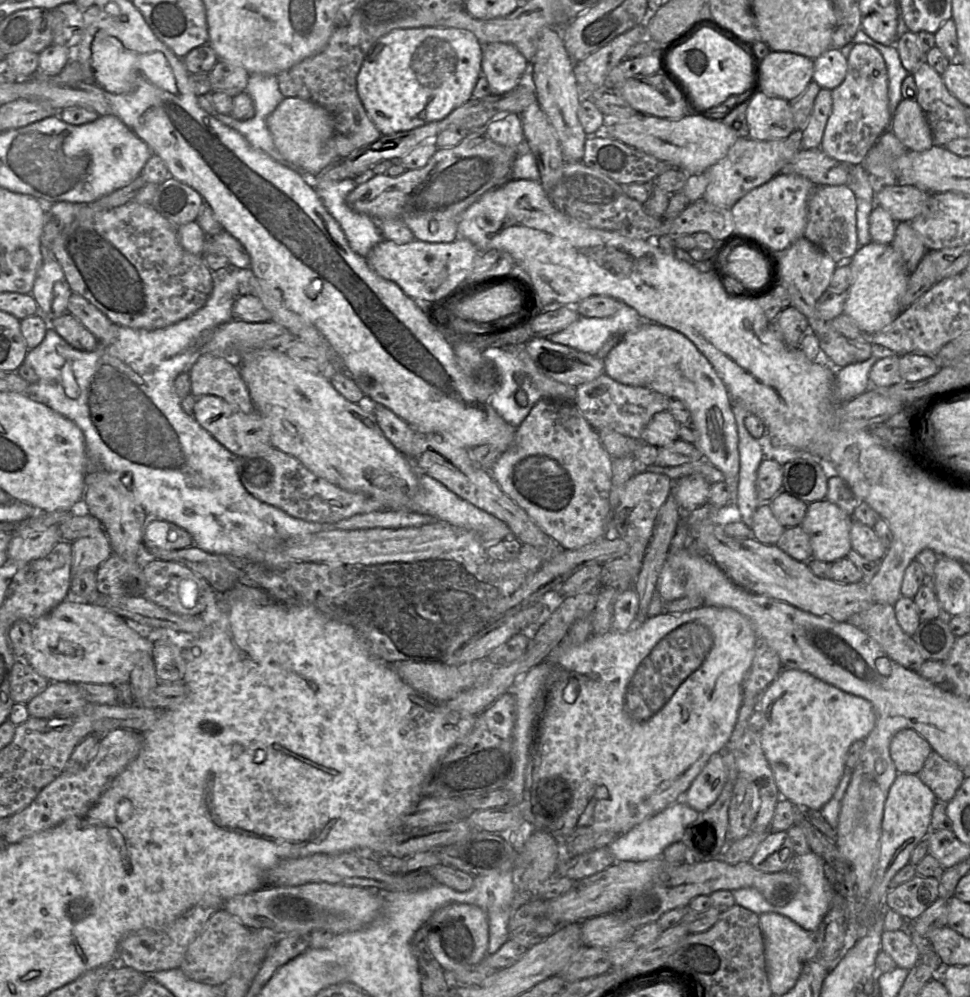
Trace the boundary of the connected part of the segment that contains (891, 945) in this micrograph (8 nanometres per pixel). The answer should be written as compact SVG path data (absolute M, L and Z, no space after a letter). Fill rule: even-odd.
M904 928L897 931L884 931L881 936L881 951L888 954L897 967L911 970L919 960L919 952Z

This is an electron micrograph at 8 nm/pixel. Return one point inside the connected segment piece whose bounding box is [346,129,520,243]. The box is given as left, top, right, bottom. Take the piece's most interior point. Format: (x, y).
(430, 200)

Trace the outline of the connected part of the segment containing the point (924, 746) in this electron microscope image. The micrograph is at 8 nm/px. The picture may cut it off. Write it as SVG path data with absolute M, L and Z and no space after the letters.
M910 728L898 731L890 743L890 756L898 773L917 775L932 750L929 742Z

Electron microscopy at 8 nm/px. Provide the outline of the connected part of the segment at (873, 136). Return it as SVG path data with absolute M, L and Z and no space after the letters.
M857 44L848 57L844 81L832 90L832 112L828 119L821 150L846 164L862 164L867 153L888 130L892 122L889 111L888 72L881 53L868 44Z

